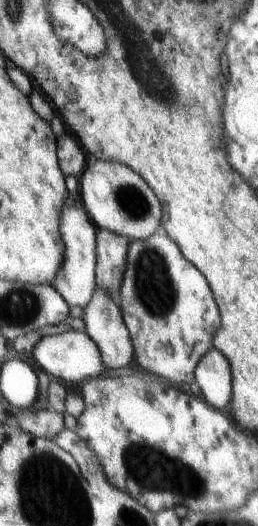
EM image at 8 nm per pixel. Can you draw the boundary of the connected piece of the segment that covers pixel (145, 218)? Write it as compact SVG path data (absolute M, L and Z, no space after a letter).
M90 158L79 178L79 194L87 210L86 214L96 229L122 236L130 241L162 233L162 206L158 198L134 170L130 170L119 161Z

